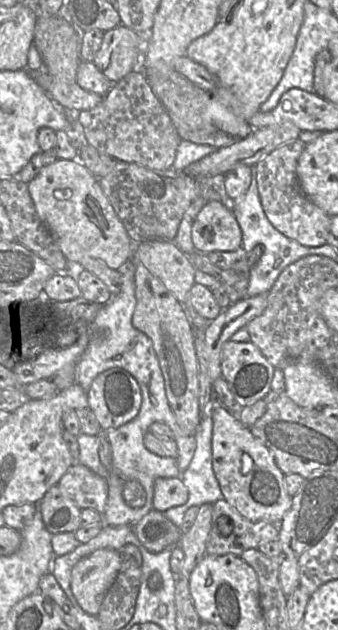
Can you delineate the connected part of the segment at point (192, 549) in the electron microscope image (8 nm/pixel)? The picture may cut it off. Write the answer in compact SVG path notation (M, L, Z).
M213 504L199 506L199 511L192 527L184 532L179 546L184 552L184 560L179 578L188 579L193 569L207 555L206 543L211 530Z

